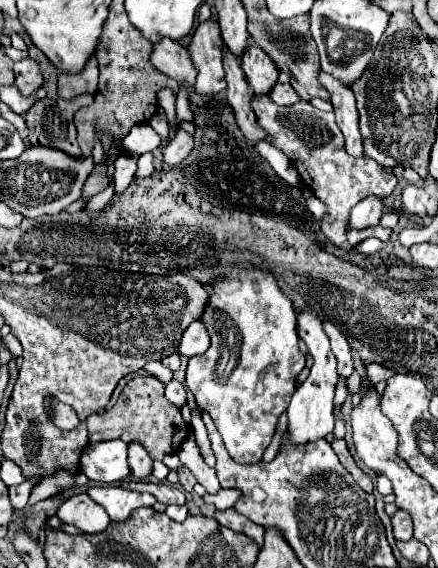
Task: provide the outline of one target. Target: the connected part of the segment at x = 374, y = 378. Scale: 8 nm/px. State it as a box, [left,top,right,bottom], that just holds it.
[366,363,394,385]

